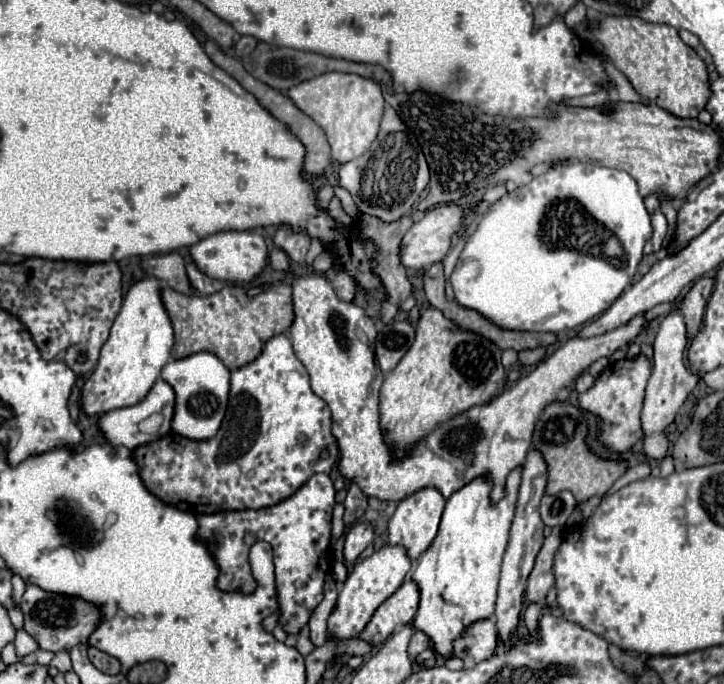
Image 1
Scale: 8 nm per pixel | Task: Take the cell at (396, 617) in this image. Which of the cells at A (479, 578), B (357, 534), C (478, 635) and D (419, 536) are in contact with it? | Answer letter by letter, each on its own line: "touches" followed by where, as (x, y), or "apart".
A: touches (419, 596)
B: apart
C: apart
D: apart

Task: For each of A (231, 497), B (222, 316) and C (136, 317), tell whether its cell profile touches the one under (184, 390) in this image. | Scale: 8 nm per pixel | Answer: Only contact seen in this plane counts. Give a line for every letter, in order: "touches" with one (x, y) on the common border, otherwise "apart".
A: touches (220, 423)
B: touches (208, 352)
C: touches (163, 366)

